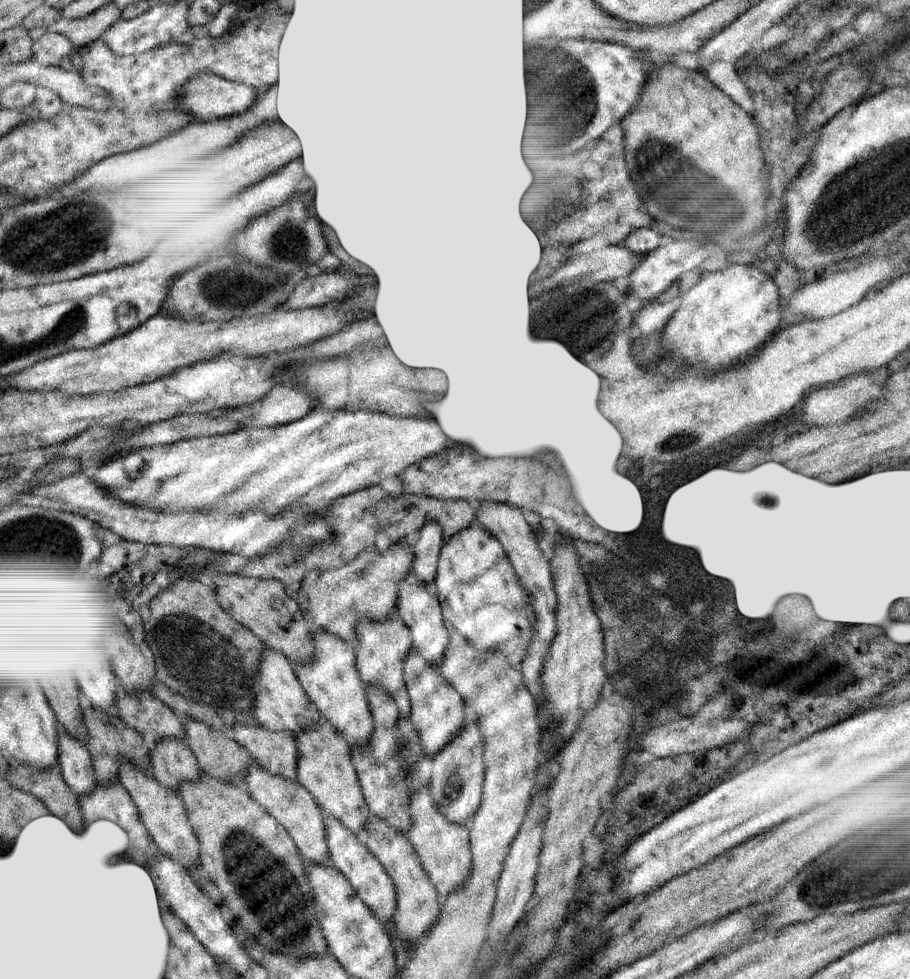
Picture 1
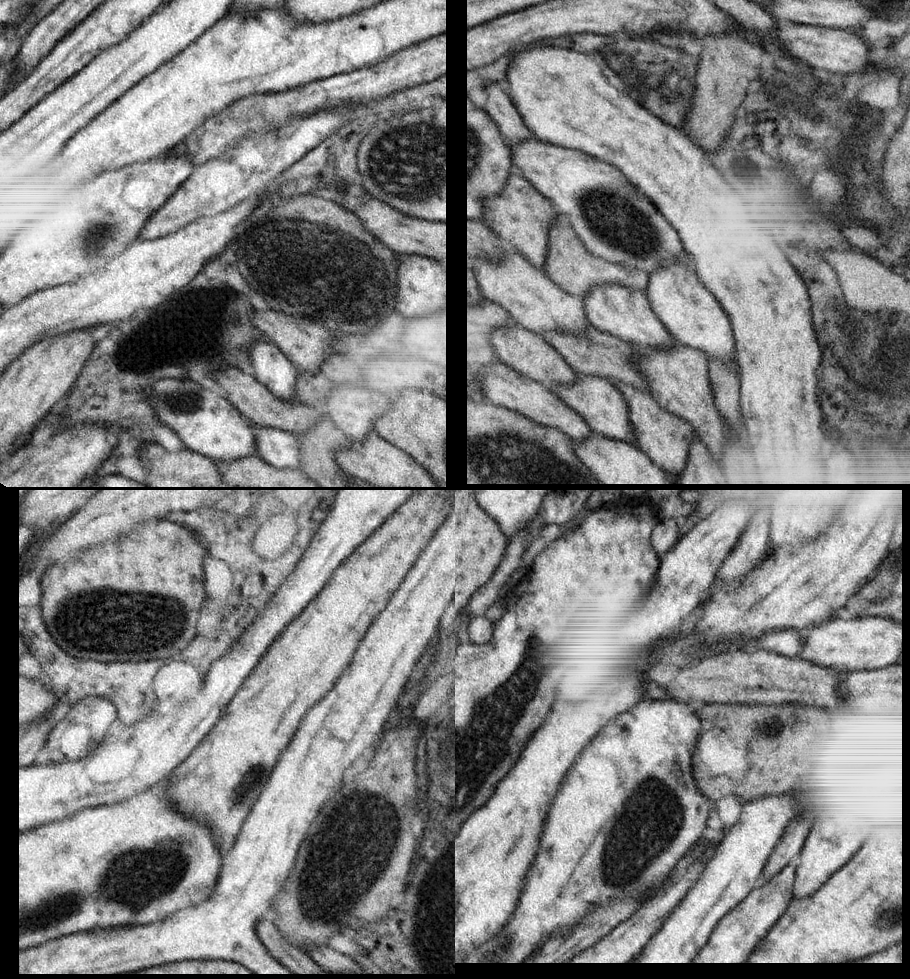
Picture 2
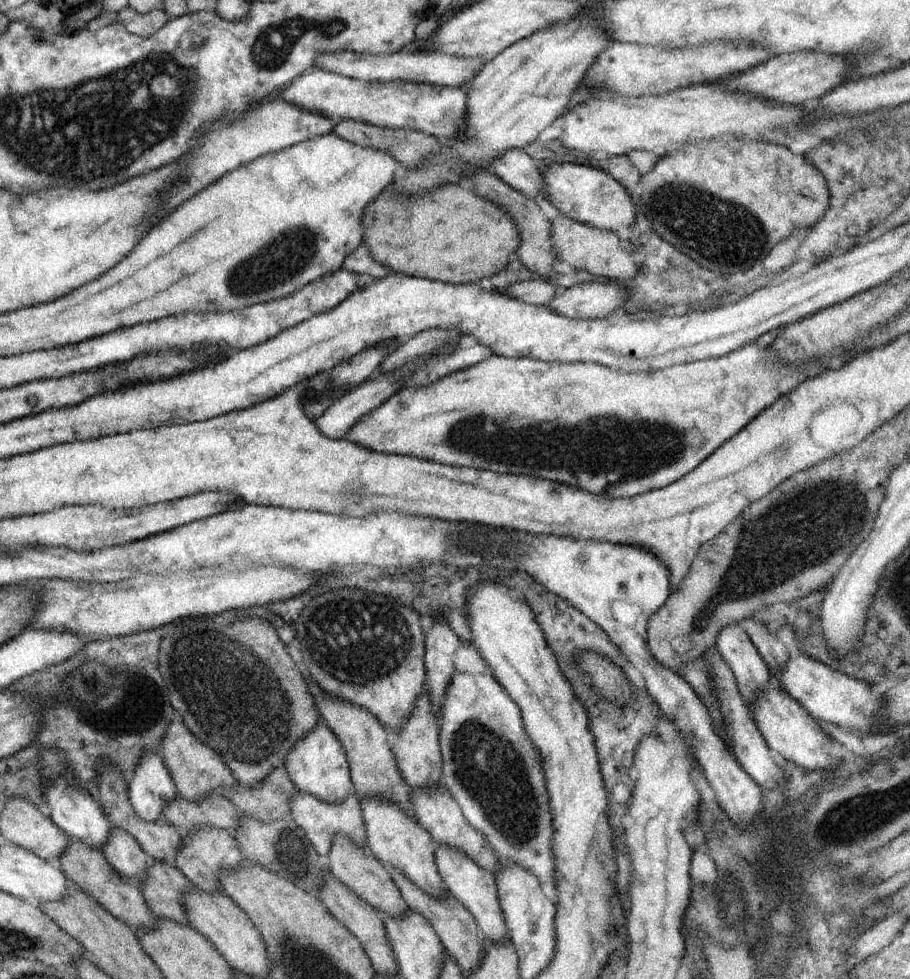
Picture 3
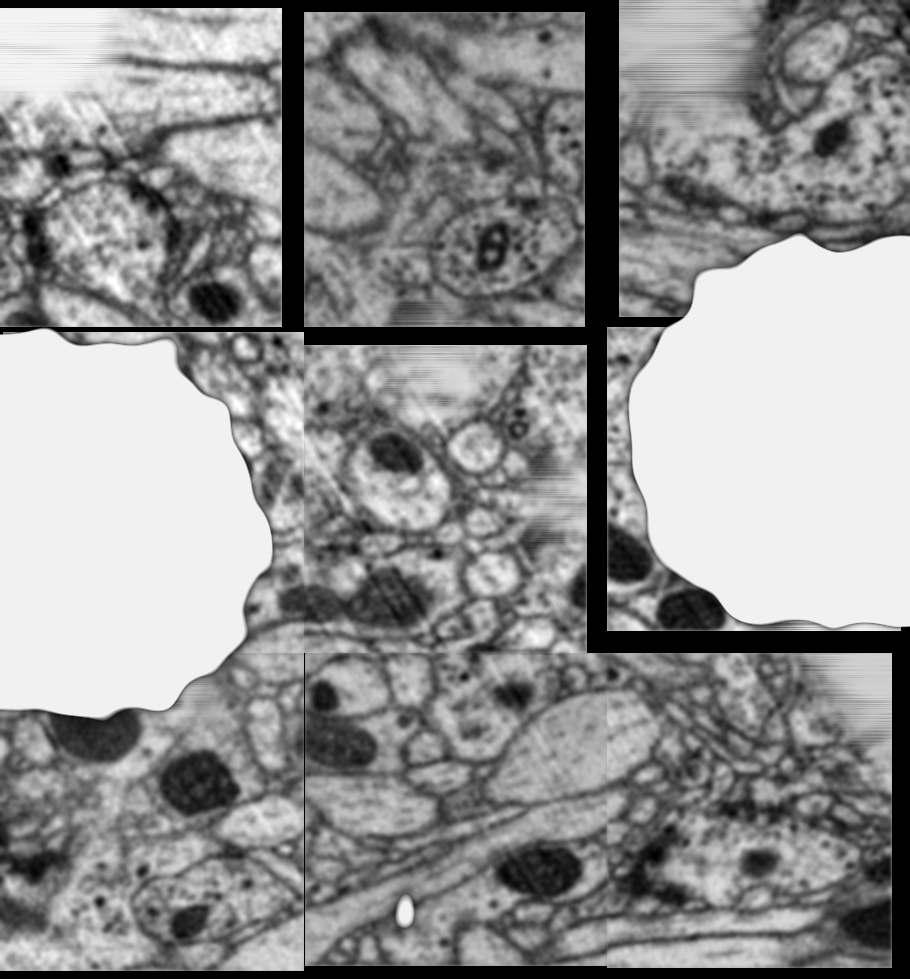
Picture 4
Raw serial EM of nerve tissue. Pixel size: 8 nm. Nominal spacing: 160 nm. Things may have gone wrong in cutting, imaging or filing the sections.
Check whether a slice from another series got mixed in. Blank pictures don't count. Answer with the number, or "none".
4

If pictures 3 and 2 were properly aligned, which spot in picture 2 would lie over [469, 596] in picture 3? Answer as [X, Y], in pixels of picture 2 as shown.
[525, 84]

